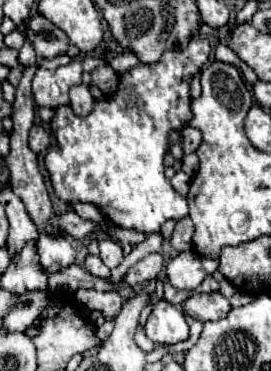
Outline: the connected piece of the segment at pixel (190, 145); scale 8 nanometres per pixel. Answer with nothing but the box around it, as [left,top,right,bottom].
[182,126,202,154]

